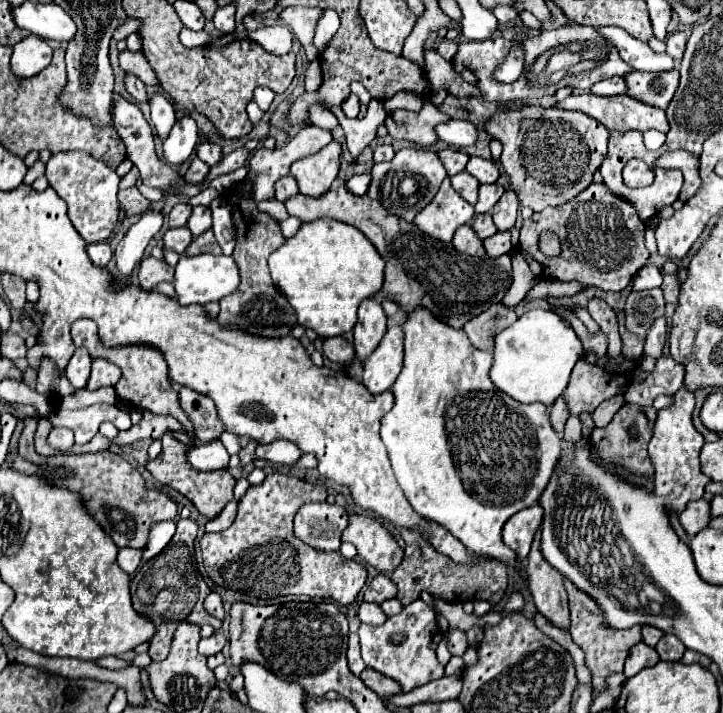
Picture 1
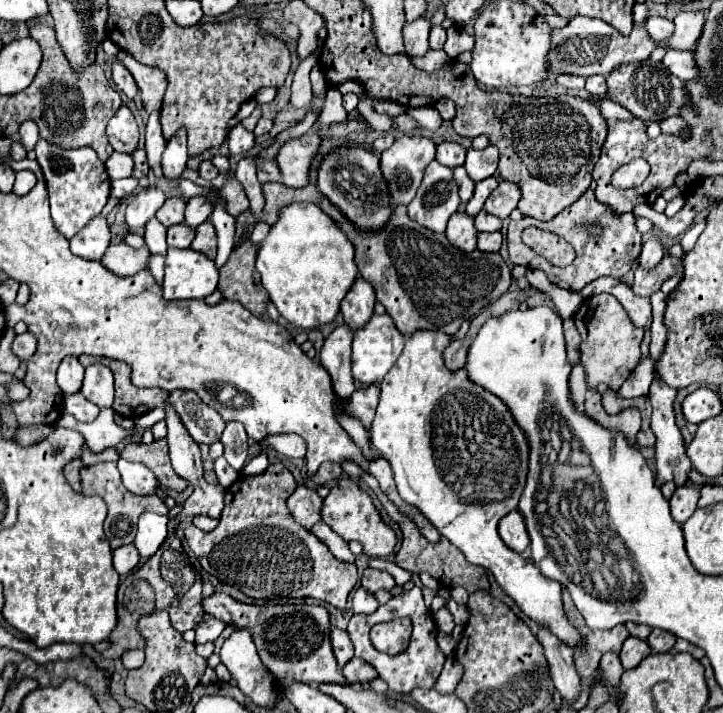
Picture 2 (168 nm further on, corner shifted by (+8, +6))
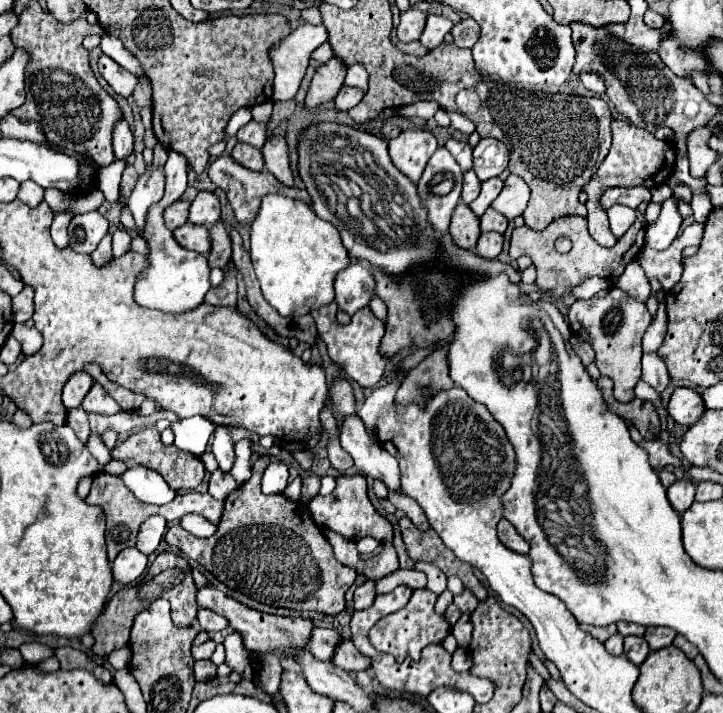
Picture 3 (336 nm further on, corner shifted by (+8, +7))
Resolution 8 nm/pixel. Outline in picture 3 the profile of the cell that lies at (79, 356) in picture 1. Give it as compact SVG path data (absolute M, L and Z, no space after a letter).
M74 372L68 382L64 384L64 390L62 390L62 400L64 400L64 406L70 410L70 408L78 408L82 404L82 398L88 394L90 386L94 384L94 380L86 374L86 372Z

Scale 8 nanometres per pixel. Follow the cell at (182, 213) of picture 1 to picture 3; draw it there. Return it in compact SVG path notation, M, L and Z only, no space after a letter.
M176 200L174 204L170 204L166 210L164 210L164 224L168 230L174 230L182 224L188 222L188 208L190 208L190 202L184 202L184 200Z

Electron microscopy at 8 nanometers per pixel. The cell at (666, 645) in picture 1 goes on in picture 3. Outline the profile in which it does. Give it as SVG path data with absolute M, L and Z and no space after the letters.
M650 626L650 628L646 628L644 638L648 640L652 650L660 650L660 648L666 648L666 646L672 644L672 640L676 638L676 632L672 628L654 628L654 626Z

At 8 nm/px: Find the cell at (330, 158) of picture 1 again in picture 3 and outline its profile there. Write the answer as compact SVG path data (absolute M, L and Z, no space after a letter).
M284 136L268 138L262 148L262 154L264 154L266 170L270 170L282 184L292 186L294 176L292 176L292 168L290 168L290 154L288 154L286 138Z

